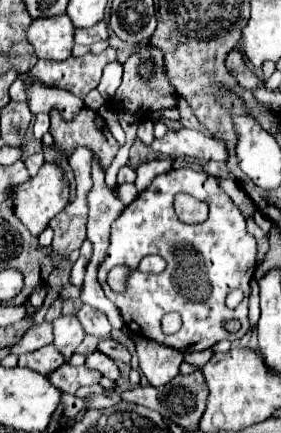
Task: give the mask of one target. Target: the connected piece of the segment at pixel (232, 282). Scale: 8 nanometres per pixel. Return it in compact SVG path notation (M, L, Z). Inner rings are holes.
M172 169L158 175L114 221L108 255L98 271L98 279L106 297L120 309L120 315L132 333L178 351L204 351L222 339L240 339L250 329L250 281L256 271L256 251L258 243L248 235L246 219L224 193L216 175L194 169ZM176 193L188 193L194 199L208 203L208 219L196 225L178 221L174 213ZM146 255L164 257L168 263L166 269L160 275L142 273L138 265ZM116 265L130 269L126 291L120 295L108 285L108 273ZM232 289L242 289L246 293L244 301L236 309L228 309L224 303ZM170 311L178 311L182 315L182 329L174 335L164 335L160 329L160 319ZM228 319L240 321L238 333L228 333L224 329Z

